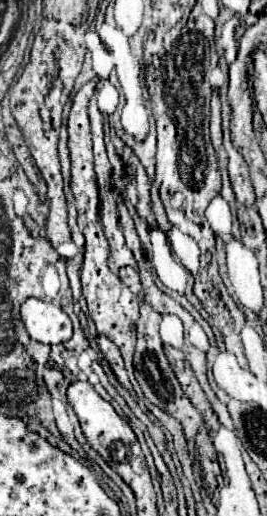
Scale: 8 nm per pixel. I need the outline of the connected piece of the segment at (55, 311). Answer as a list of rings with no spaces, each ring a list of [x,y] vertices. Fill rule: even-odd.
[[[31,297],[21,305],[21,319],[29,337],[39,343],[55,345],[71,339],[71,319],[53,303]]]

